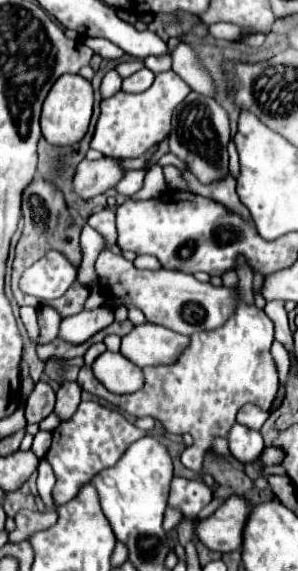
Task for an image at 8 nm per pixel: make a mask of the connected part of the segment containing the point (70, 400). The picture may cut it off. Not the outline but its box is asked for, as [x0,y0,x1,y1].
[54,383,82,423]

